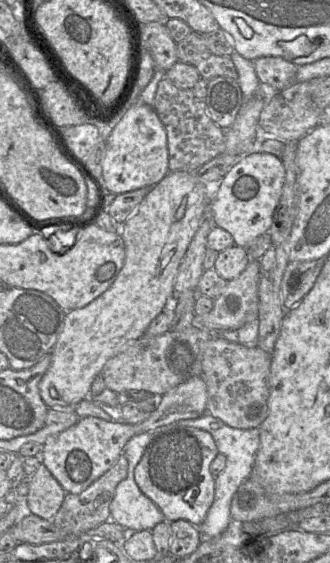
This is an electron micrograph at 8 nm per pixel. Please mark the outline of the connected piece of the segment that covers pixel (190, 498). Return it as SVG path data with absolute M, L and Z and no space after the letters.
M170 423L148 432L153 432L153 438L134 471L138 487L161 510L166 521L171 523L186 520L199 527L215 495L215 478L211 475L210 465L219 452L213 436L205 430L181 426L178 423Z

